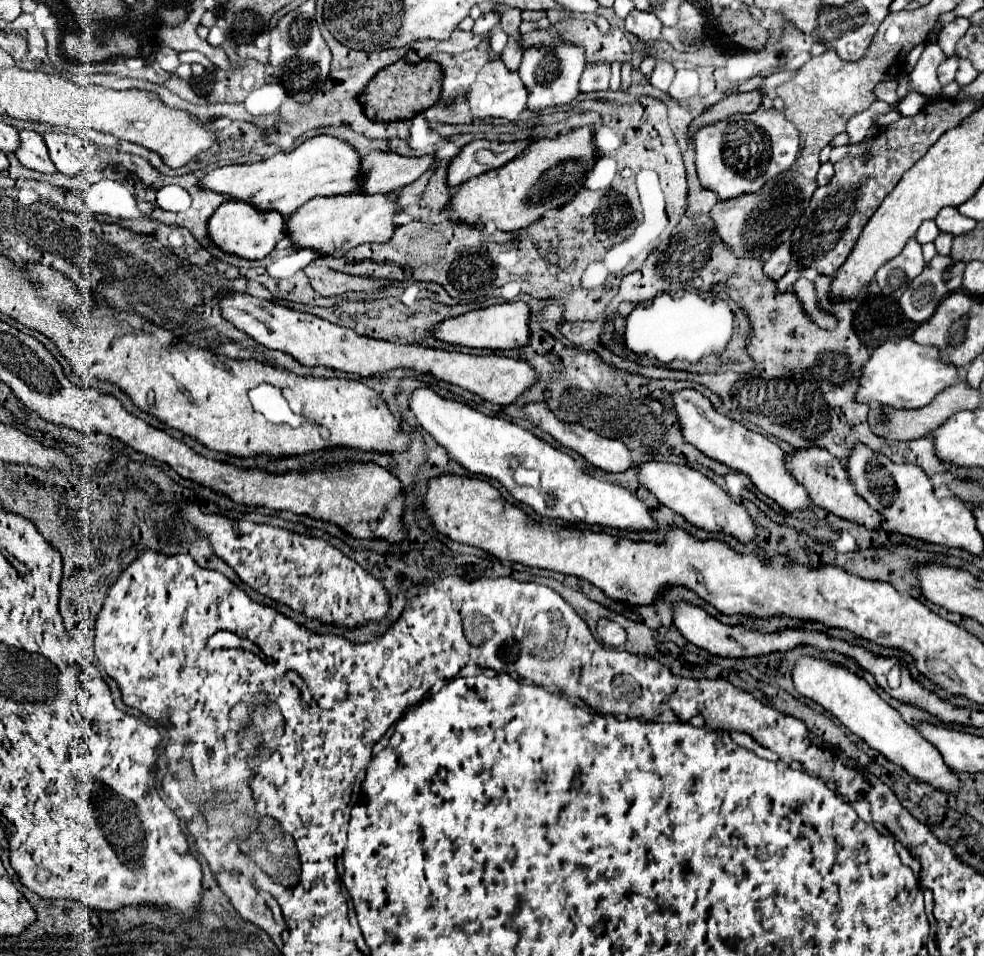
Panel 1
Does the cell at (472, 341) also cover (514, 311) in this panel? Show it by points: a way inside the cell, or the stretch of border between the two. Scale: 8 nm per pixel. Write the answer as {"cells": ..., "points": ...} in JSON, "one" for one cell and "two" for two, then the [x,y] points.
{"cells":"one","points":[[494,328]]}

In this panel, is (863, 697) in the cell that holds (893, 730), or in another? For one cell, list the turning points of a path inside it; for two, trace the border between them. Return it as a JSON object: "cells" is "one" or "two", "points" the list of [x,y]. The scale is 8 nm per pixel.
{"cells":"one","points":[[878,713]]}

